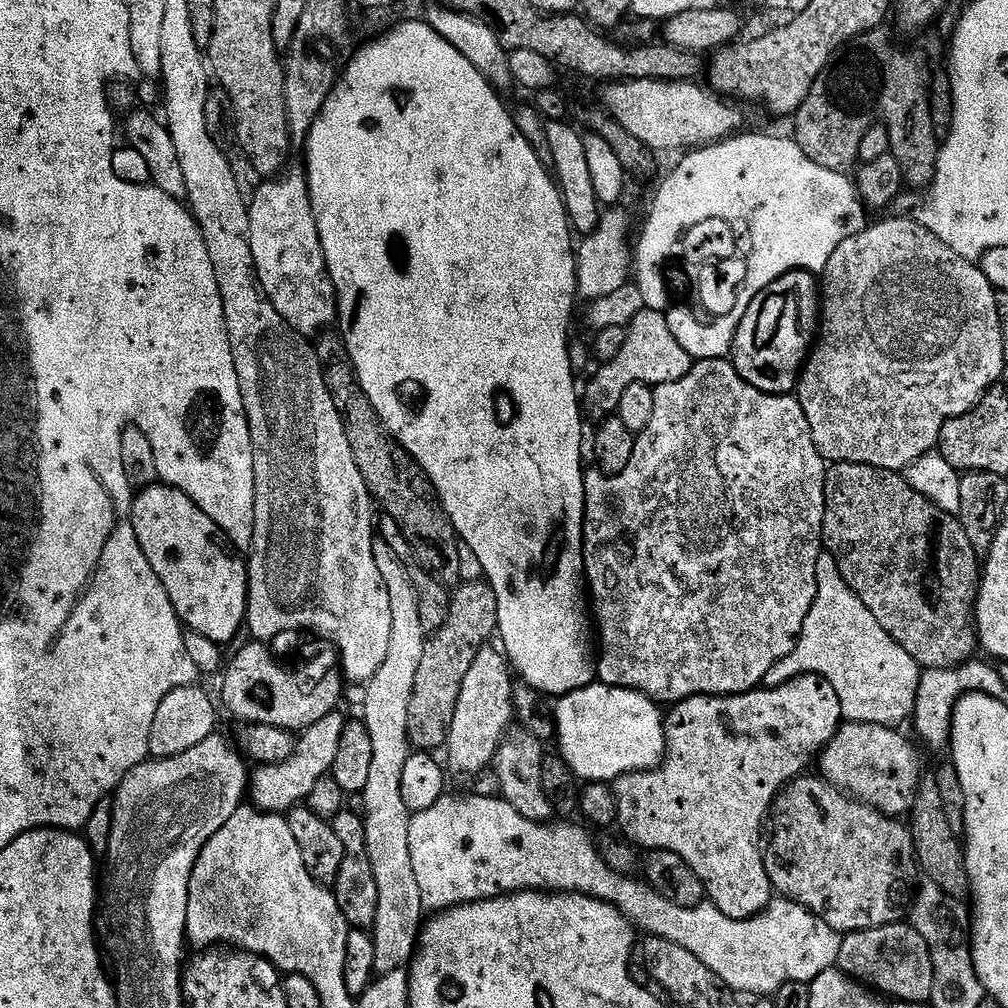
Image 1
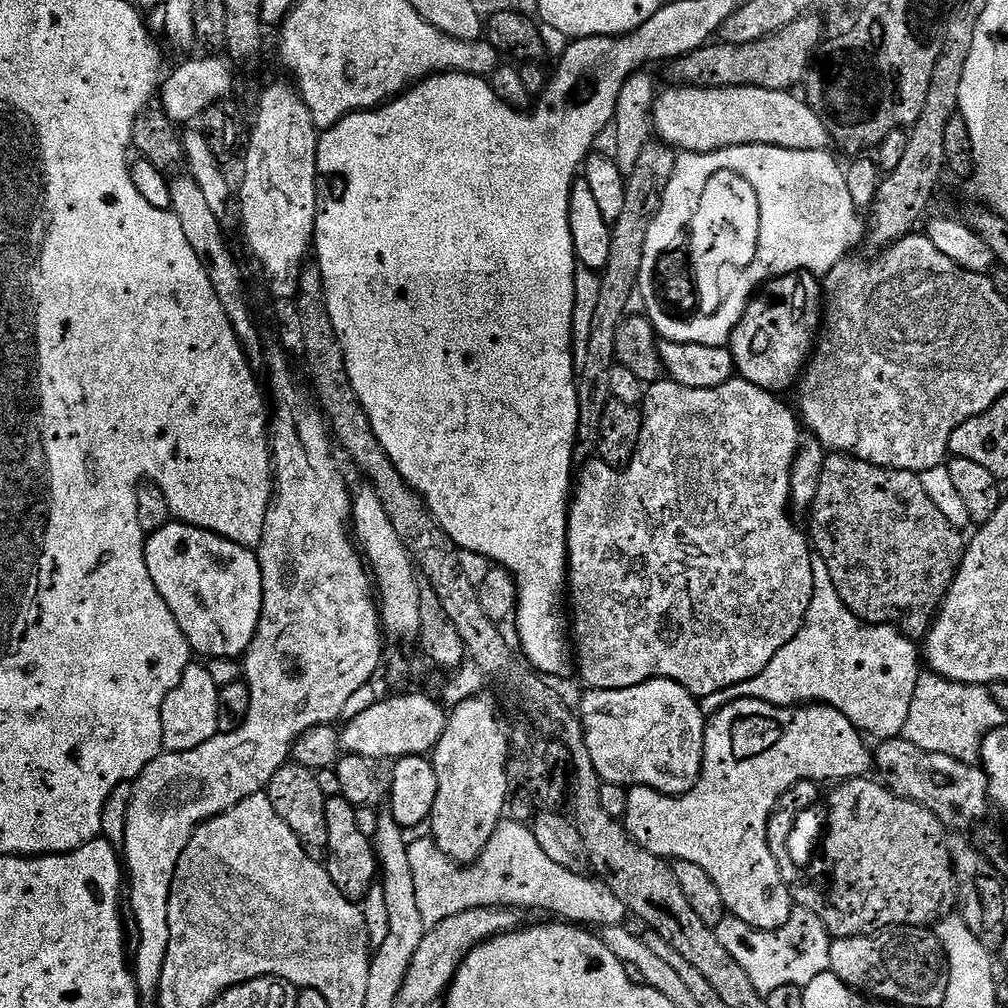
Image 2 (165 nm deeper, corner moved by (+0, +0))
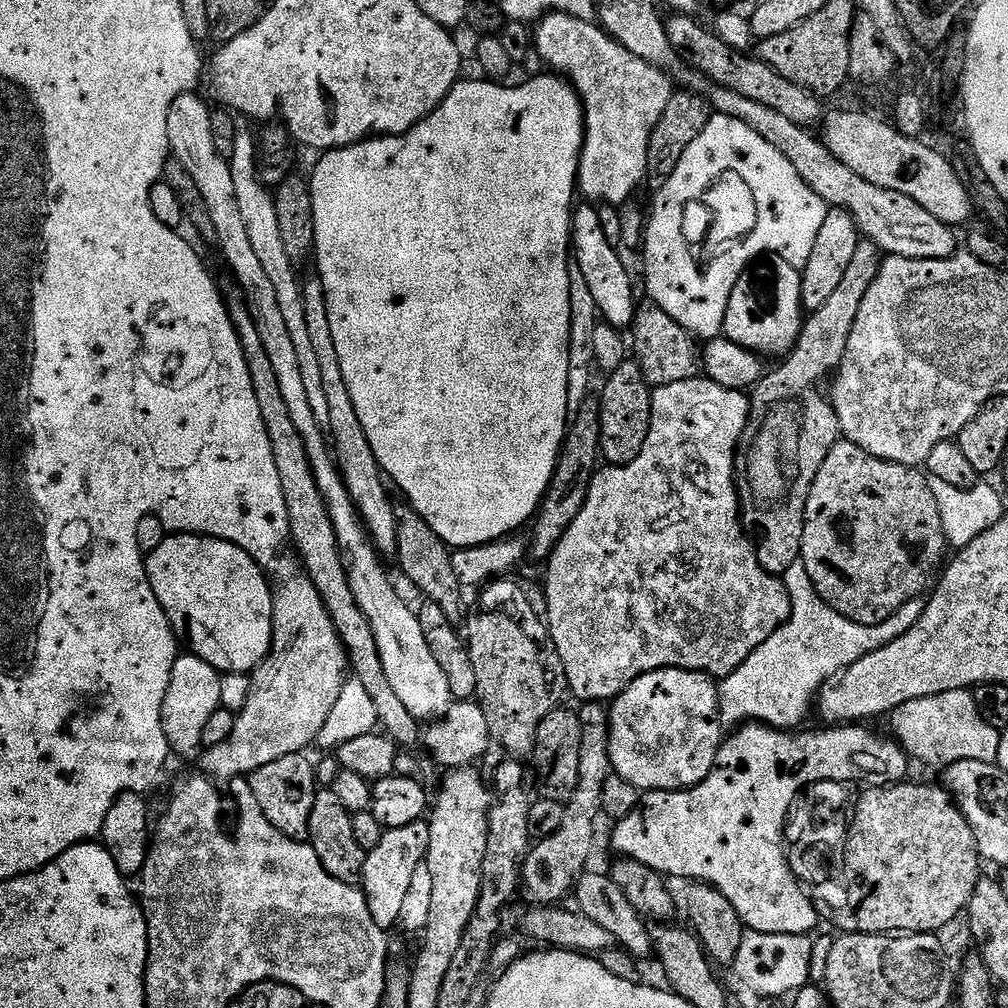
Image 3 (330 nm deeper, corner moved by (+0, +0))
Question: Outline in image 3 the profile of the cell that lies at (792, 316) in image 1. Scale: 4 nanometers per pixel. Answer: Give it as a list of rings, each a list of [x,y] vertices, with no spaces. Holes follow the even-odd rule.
[[[779,258],[761,259],[753,263],[750,270],[745,270],[726,306],[723,330],[726,339],[764,358],[787,357],[795,348],[805,322],[805,317],[800,316],[800,312],[805,311],[800,273],[801,269]]]

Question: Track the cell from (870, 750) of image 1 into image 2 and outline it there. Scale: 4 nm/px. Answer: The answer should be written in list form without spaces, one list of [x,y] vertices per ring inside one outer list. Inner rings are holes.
[[[903,738],[886,740],[874,752],[874,768],[885,788],[902,798],[924,804],[945,829],[964,834],[975,829],[990,808],[988,773],[975,764],[963,764],[946,754],[934,754]]]

